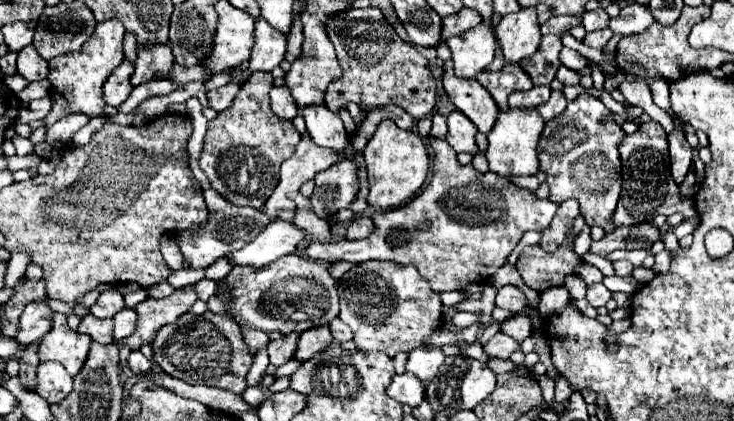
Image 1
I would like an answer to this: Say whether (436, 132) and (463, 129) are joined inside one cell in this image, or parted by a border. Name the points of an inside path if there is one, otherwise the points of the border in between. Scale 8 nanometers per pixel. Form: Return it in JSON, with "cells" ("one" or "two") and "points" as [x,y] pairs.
{"cells":"two","points":[[446,116],[448,126],[448,134],[446,139]]}

